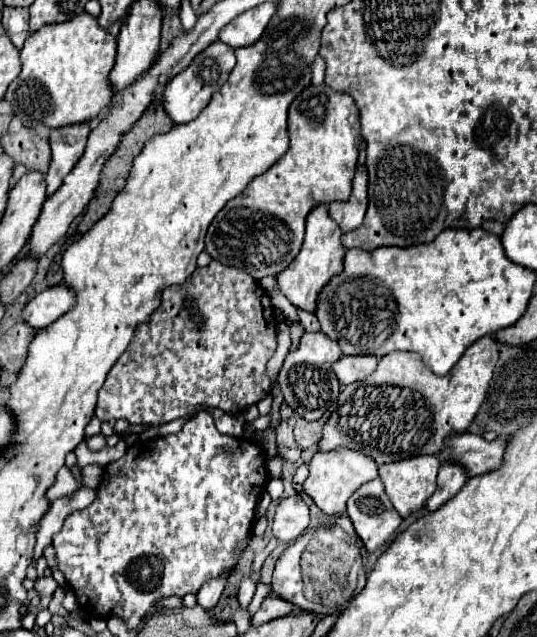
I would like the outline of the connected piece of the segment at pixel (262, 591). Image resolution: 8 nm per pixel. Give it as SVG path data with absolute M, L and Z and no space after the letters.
M257 583L257 591L255 591L255 597L253 597L251 605L249 605L249 613L255 613L255 611L259 609L259 605L261 605L261 601L263 601L263 597L267 597L267 593L269 593L269 591L271 591L271 589L269 589L267 585Z

